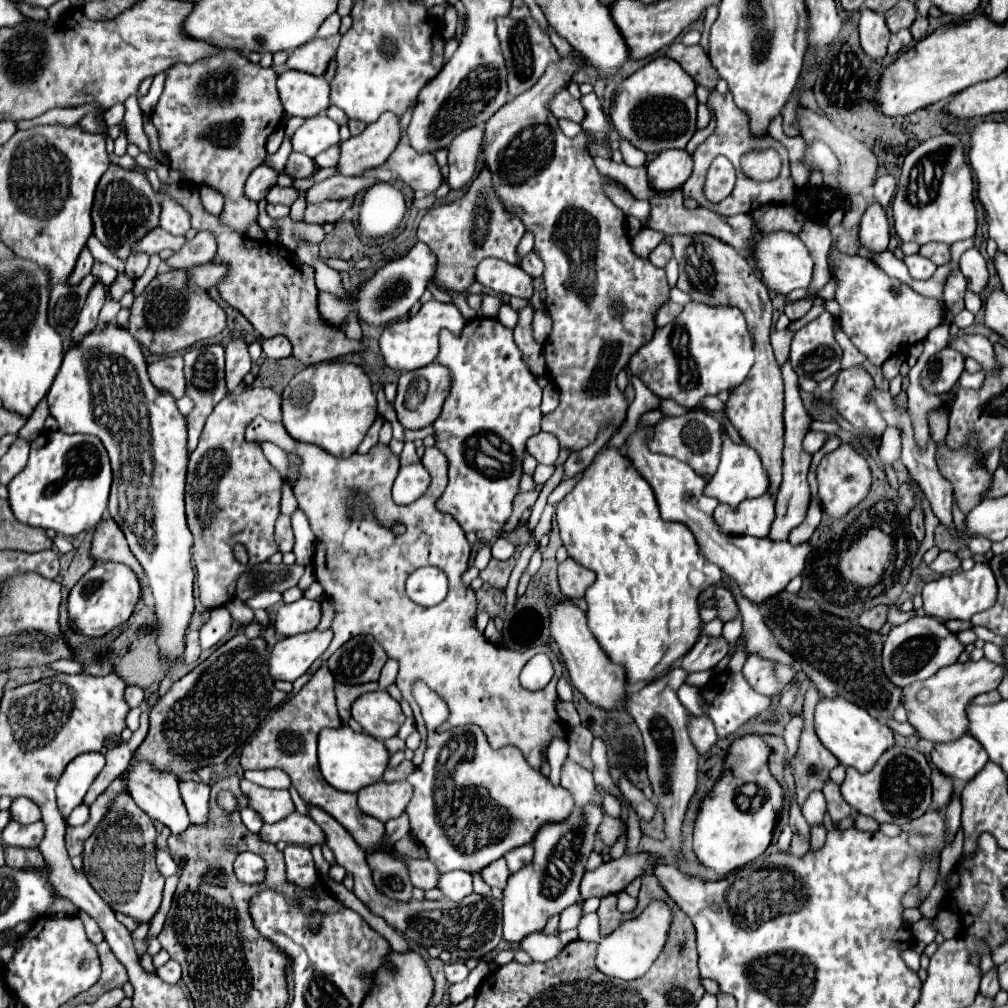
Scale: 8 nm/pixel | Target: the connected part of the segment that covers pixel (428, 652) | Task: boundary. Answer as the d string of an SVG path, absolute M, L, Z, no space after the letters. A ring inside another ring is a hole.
M262 416L252 420L246 428L246 440L256 444L272 442L286 454L294 454L302 460L292 492L298 500L298 508L310 518L310 526L316 536L316 582L334 604L334 620L330 626L334 632L332 644L310 666L308 674L316 672L322 662L350 640L350 636L372 634L388 658L394 658L400 664L396 686L400 688L404 700L412 706L418 732L422 736L422 744L414 752L414 766L420 766L424 758L426 724L414 696L410 694L410 684L422 680L448 704L450 710L448 720L438 726L436 732L476 724L484 730L492 748L498 750L502 746L516 746L528 764L534 770L540 770L546 762L550 742L556 736L568 736L568 726L562 724L556 714L556 682L562 676L562 664L550 648L540 646L528 648L526 652L512 652L488 642L476 630L474 590L462 582L462 574L468 568L470 544L456 518L436 508L436 502L448 484L446 456L436 447L425 449L421 462L431 476L430 486L420 500L408 506L398 506L390 496L390 488L396 470L400 470L400 456L392 454L386 444L376 444L366 454L336 458L314 444L294 440L280 422L268 422ZM394 524L404 524L404 534L394 534ZM422 566L440 568L448 576L446 598L430 608L414 604L404 590L406 578ZM538 652L550 656L556 674L546 688L530 692L520 686L518 676L522 666Z

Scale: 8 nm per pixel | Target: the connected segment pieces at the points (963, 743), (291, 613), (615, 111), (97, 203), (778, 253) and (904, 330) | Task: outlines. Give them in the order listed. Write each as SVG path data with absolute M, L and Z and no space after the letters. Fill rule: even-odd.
M968 734L952 744L938 744L932 750L932 764L950 778L970 782L988 762L988 754Z
M300 598L298 602L284 604L278 608L274 628L276 628L276 634L294 636L300 632L314 630L318 622L320 622L320 602Z
M658 56L634 72L618 86L612 102L612 126L620 138L646 154L658 154L668 148L686 148L696 132L696 82L676 64L676 60Z
M112 164L98 182L96 198L92 206L92 234L120 260L126 260L132 252L132 244L144 238L152 228L158 226L160 202L152 192L146 176L134 170L124 170Z
M772 232L766 236L758 236L756 242L756 250L754 250L754 258L752 264L756 266L758 274L762 276L764 284L768 286L768 290L780 292L780 294L790 294L796 288L808 288L810 280L812 280L812 258L808 254L808 248L804 246L804 242L798 236L786 234L786 232Z
M836 250L830 252L832 278L838 282L836 300L842 308L840 326L852 344L872 362L882 366L890 356L900 350L922 342L932 328L942 320L944 304L938 298L926 298L914 292L908 284L890 278L880 266L862 256L844 256Z

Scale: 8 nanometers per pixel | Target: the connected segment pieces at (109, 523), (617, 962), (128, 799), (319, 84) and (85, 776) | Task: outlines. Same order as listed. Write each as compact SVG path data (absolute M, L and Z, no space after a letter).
M104 518L100 520L100 524L96 526L94 538L92 538L92 546L90 546L90 556L96 562L122 562L126 566L130 566L134 570L134 574L140 580L140 588L144 592L146 584L144 584L144 570L140 566L140 562L136 560L136 556L130 552L128 542L124 538L124 532L120 530L120 526L112 520L112 518Z
M652 902L650 908L646 908L638 918L624 922L616 932L612 932L606 938L600 936L600 924L598 924L596 912L584 914L578 924L580 940L590 940L590 942L598 944L598 952L596 952L598 970L604 972L606 976L620 978L620 980L634 980L648 972L650 964L658 958L660 948L664 946L668 928L670 928L670 908L662 902Z
M118 794L102 822L98 822L94 834L84 840L82 860L86 878L106 904L110 904L114 912L122 912L138 924L144 924L150 922L160 908L164 876L160 876L154 860L156 830L152 822L142 824L134 820L150 820L150 816L136 806L132 796Z
M304 72L278 74L278 94L288 116L312 118L330 106L330 86L324 78L304 76Z
M100 752L78 756L76 760L72 760L72 764L68 764L68 768L64 770L56 786L58 808L64 818L68 818L68 814L82 802L86 790L90 788L94 778L100 774L104 764L106 760Z

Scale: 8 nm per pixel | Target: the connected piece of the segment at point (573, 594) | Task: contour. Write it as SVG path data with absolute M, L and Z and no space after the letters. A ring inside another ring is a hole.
M568 558L562 564L558 564L558 578L560 578L562 594L568 600L578 600L584 598L588 586L594 580L594 572Z

